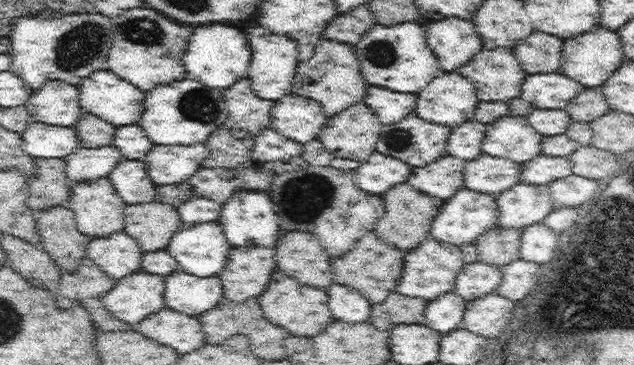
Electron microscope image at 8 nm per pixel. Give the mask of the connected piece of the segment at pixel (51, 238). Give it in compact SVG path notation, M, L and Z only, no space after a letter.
M61 205L36 212L36 222L42 237L41 247L58 263L64 274L72 274L87 258L88 246L93 237L77 229L74 211Z

